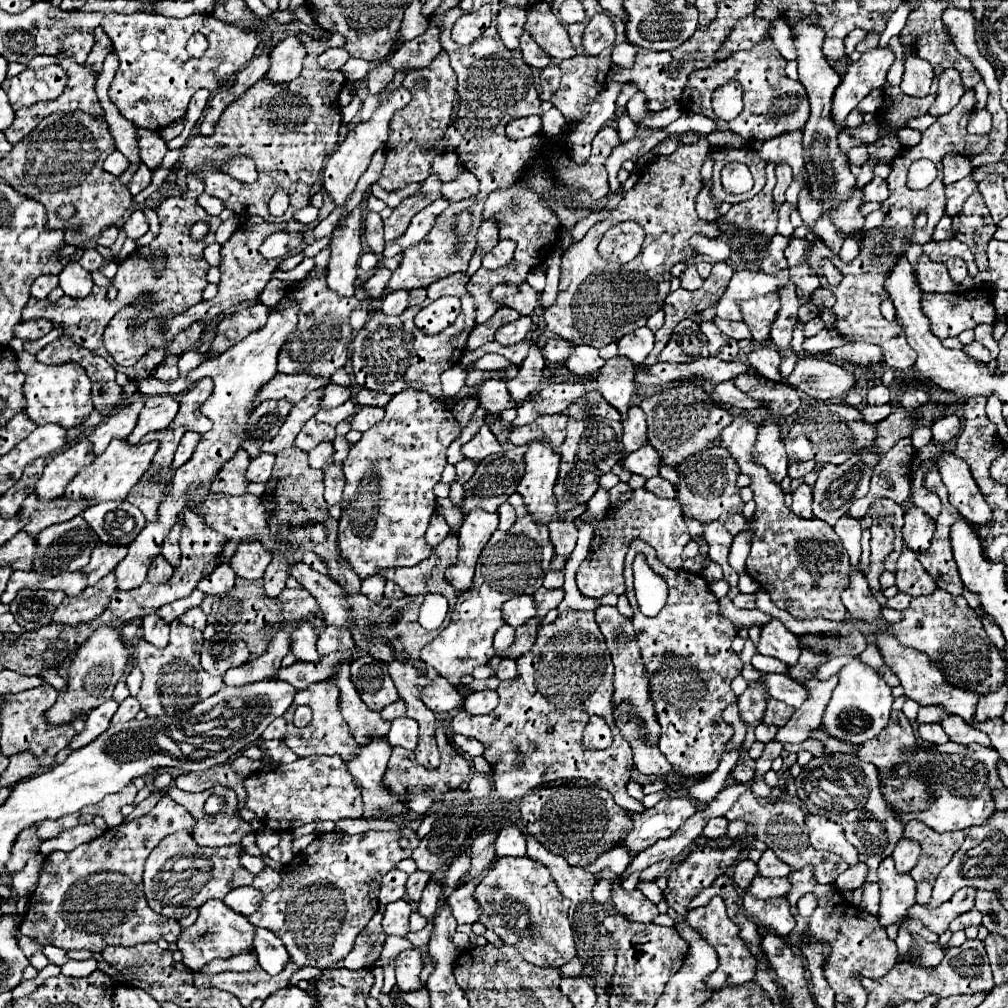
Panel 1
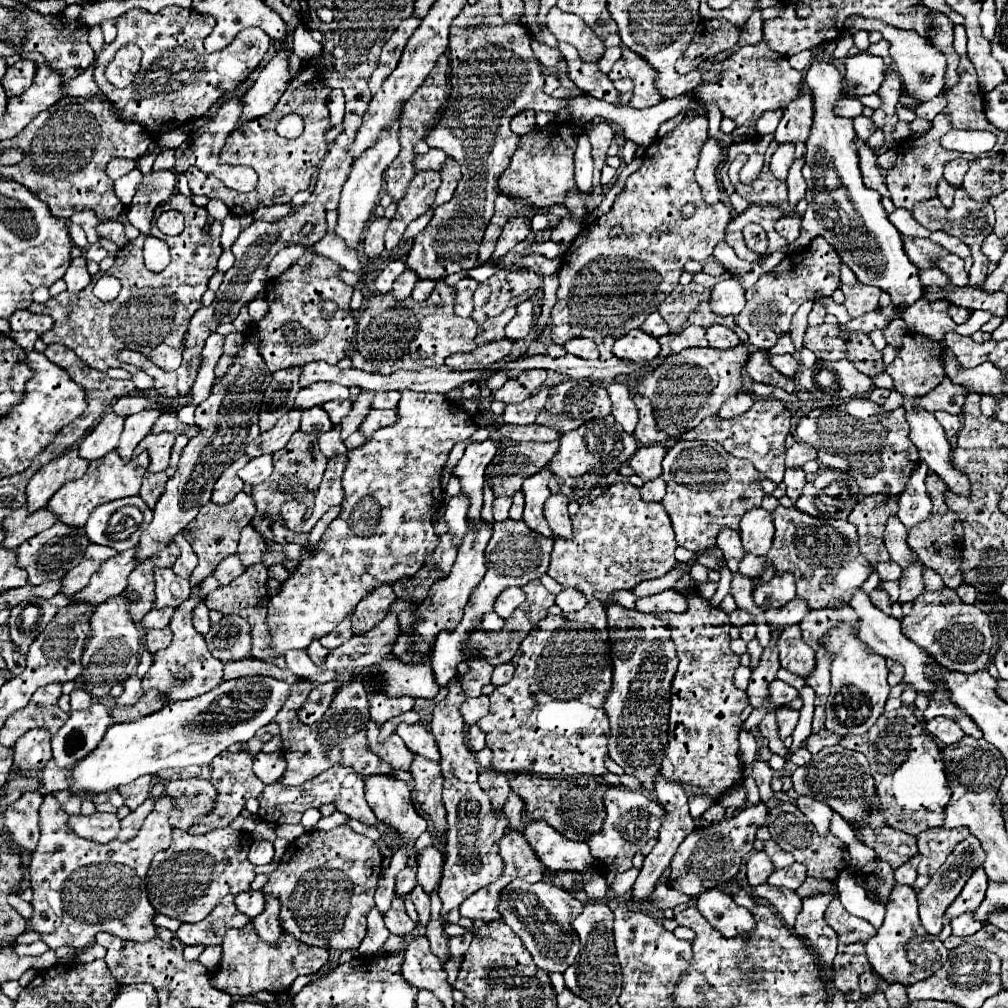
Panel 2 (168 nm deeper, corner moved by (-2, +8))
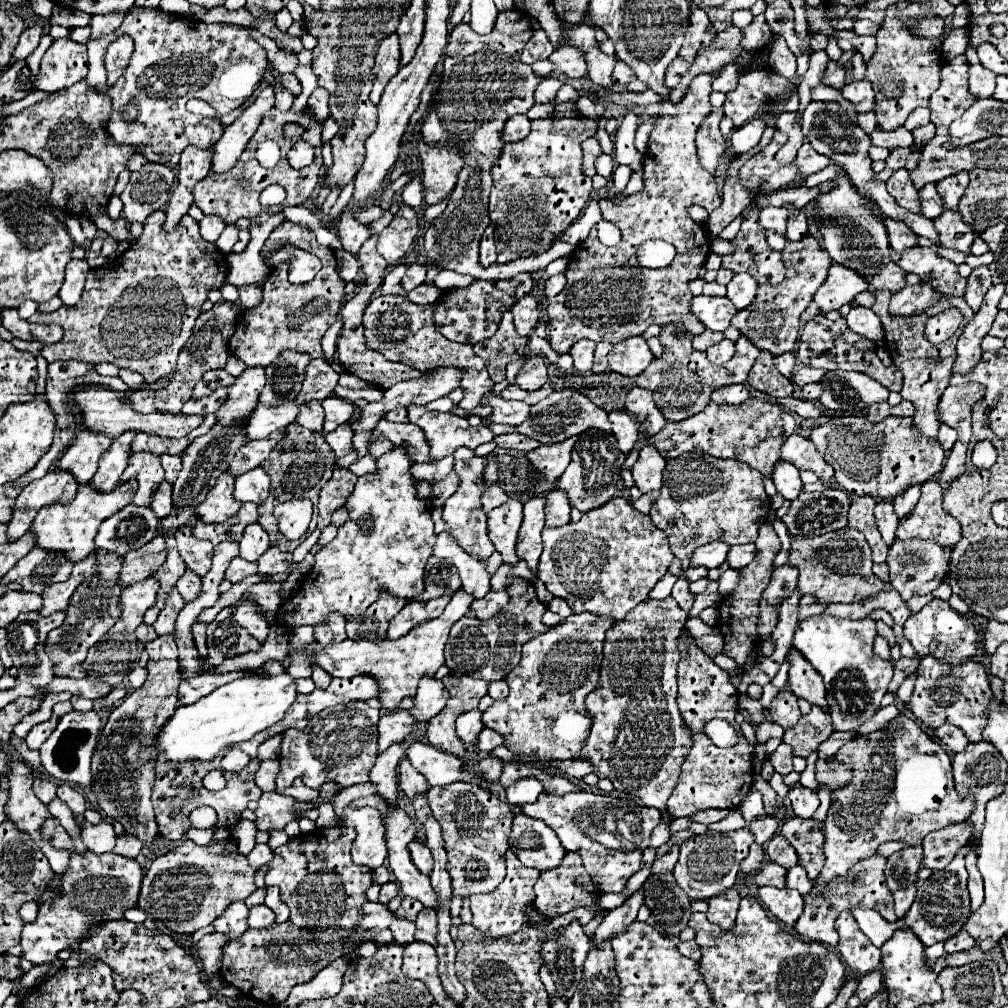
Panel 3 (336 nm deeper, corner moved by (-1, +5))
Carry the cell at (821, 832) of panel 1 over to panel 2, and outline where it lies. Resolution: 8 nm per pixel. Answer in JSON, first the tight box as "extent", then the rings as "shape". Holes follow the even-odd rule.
{"extent":[798,797,834,835],"shape":[[[798,797],[798,809],[810,819],[810,823],[816,827],[818,833],[826,835],[830,831],[830,819],[834,815],[834,811],[830,809],[830,805],[814,801],[810,797]]]}

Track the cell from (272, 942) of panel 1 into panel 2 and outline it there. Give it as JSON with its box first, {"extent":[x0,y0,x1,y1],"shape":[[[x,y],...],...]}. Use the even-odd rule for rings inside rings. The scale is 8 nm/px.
{"extent":[252,897,282,945],"shape":[[[266,897],[266,909],[260,913],[260,917],[252,919],[254,929],[258,931],[258,937],[262,937],[262,941],[274,945],[278,941],[278,937],[282,935],[280,923],[278,923],[278,913],[280,913],[280,903],[274,897]]]}

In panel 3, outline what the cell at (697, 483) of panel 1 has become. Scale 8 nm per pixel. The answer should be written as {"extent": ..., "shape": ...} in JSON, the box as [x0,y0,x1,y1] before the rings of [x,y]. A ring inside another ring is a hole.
{"extent":[651,452,771,568],"shape":[[[687,452],[675,460],[667,460],[665,472],[663,472],[663,488],[659,498],[651,506],[651,522],[661,528],[671,544],[671,552],[683,562],[687,568],[691,564],[691,554],[695,548],[709,544],[713,540],[721,540],[727,544],[747,544],[755,542],[759,526],[769,520],[771,502],[769,496],[763,490],[761,472],[751,468],[749,464],[743,464],[739,460],[721,460],[713,458],[709,454],[697,454]]]}

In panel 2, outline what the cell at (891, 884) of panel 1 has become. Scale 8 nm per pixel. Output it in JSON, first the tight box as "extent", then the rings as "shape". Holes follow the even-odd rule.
{"extent":[866,885,948,985],"shape":[[[894,885],[888,901],[886,901],[886,917],[878,933],[866,943],[866,955],[872,963],[872,969],[890,983],[910,985],[922,981],[936,973],[946,957],[948,949],[940,941],[938,935],[926,935],[918,917],[918,899],[916,891],[910,885]]]}

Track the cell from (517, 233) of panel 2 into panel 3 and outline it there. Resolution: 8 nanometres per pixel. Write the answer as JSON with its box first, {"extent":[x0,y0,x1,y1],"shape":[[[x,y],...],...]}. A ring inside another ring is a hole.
{"extent":[489,114,597,264],"shape":[[[551,114],[545,120],[533,120],[531,132],[525,140],[505,144],[501,148],[499,160],[491,168],[491,196],[489,196],[489,220],[495,226],[495,246],[497,246],[497,264],[507,264],[517,258],[539,256],[551,248],[559,234],[563,234],[583,212],[591,198],[591,178],[581,172],[581,154],[579,148],[583,140],[591,138],[597,130],[597,124],[579,114]]]}

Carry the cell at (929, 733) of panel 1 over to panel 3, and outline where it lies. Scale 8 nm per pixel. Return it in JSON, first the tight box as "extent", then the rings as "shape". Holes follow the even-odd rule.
{"extent":[935,724,969,752],"shape":[[[943,724],[935,730],[935,738],[945,744],[951,752],[963,752],[965,746],[969,744],[969,740],[965,738],[965,734],[957,728],[957,726],[951,726],[951,724]]]}

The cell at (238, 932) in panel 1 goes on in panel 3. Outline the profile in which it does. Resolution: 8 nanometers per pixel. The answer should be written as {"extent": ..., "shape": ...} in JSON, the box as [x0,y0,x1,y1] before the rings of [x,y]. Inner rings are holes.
{"extent":[213,902,249,938],"shape":[[[233,902],[225,908],[223,916],[213,922],[213,928],[215,928],[215,932],[223,932],[231,938],[237,938],[249,928],[247,916],[249,916],[249,908],[243,902]]]}

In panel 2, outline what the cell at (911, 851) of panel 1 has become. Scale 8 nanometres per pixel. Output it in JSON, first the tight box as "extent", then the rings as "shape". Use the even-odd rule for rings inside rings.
{"extent":[894,855,920,885],"shape":[[[914,855],[910,861],[906,861],[904,865],[900,865],[894,873],[896,873],[896,881],[898,883],[906,883],[906,885],[914,885],[914,881],[916,881],[916,865],[918,865],[918,861],[920,861],[920,857],[918,855]]]}

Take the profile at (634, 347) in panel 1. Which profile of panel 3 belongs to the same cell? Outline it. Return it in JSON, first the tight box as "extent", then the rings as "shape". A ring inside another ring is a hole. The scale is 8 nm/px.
{"extent":[609,336,653,376],"shape":[[[633,336],[613,346],[609,352],[609,368],[623,376],[639,376],[653,360],[653,354],[643,336]]]}

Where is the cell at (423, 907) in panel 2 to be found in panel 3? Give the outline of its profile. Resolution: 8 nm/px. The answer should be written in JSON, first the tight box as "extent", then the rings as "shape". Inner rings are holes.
{"extent":[415,908,437,946],"shape":[[[423,908],[421,914],[415,920],[417,932],[415,938],[421,942],[427,942],[431,946],[437,946],[437,914],[429,908]]]}

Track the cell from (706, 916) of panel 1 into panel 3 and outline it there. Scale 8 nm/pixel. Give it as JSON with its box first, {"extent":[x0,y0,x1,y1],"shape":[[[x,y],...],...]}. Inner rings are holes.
{"extent":[707,888,741,930],"shape":[[[731,888],[729,892],[723,892],[721,896],[715,896],[713,900],[709,900],[709,910],[707,910],[707,918],[717,924],[723,930],[731,930],[737,910],[739,910],[739,902],[741,896],[735,888]]]}

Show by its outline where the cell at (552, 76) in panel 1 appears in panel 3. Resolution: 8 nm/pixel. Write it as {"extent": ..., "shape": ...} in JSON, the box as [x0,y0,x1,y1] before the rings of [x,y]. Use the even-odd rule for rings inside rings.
{"extent":[535,78,563,104],"shape":[[[545,78],[545,80],[541,80],[541,84],[539,84],[537,90],[535,90],[535,100],[537,100],[537,104],[553,102],[553,100],[555,100],[555,94],[557,94],[557,90],[559,90],[561,84],[563,84],[563,82],[557,80],[557,78]]]}

